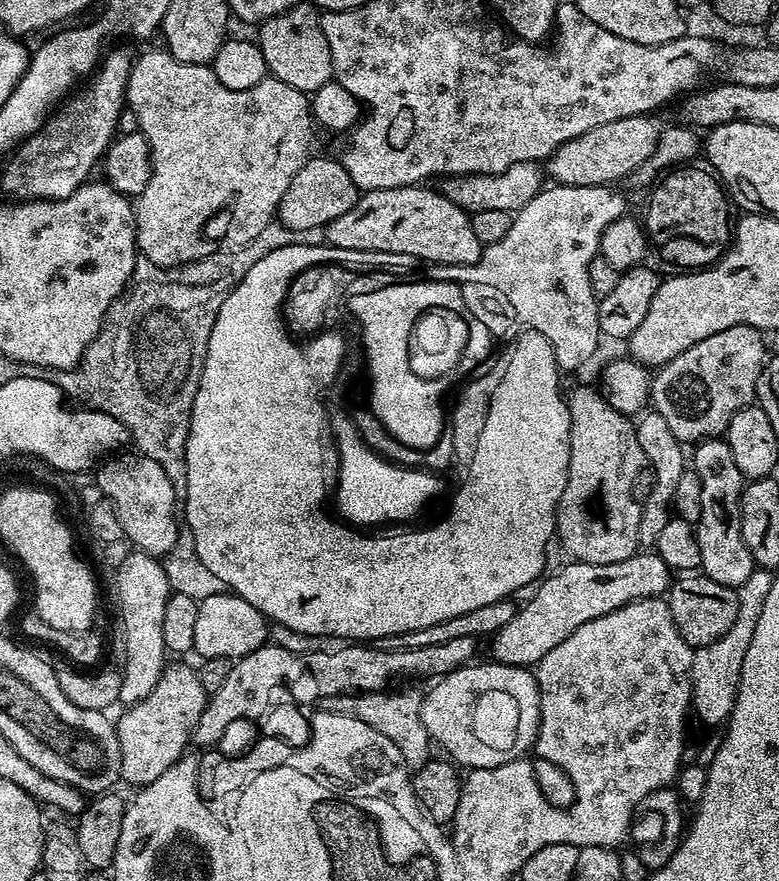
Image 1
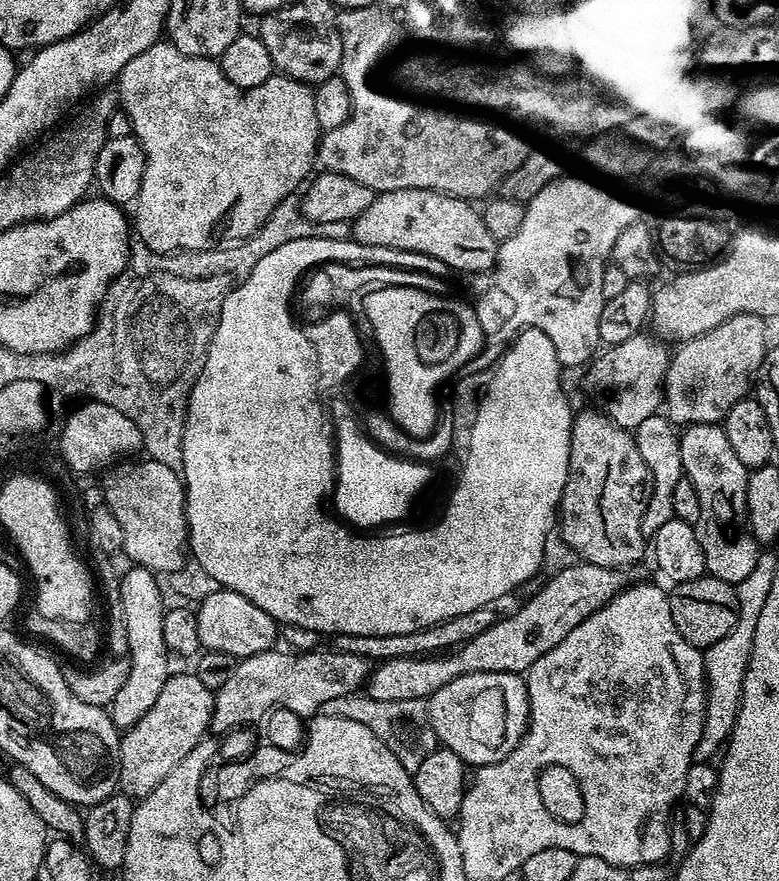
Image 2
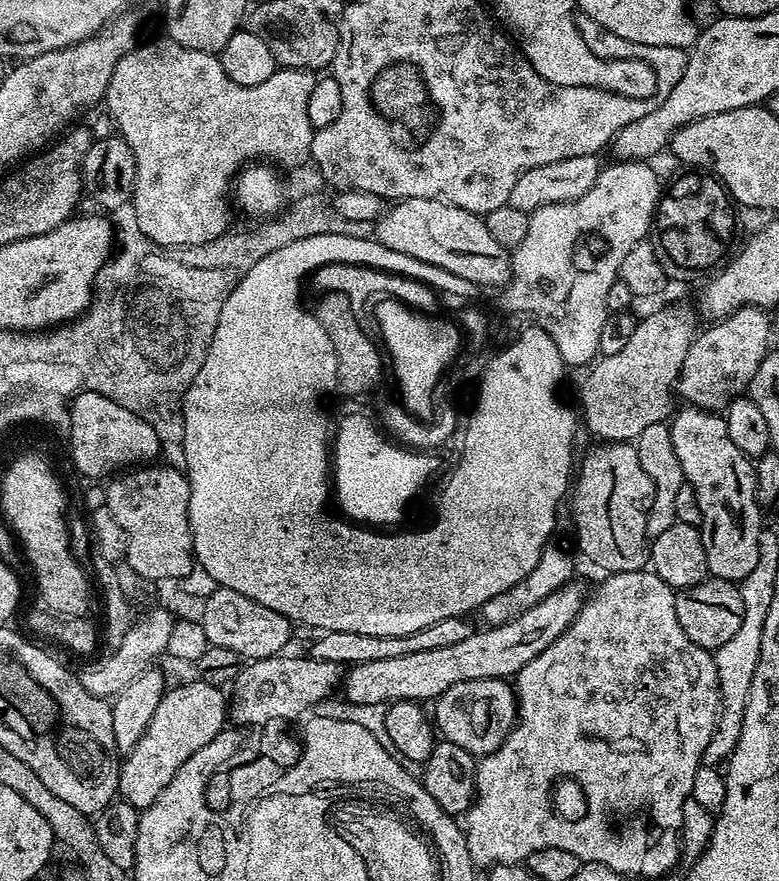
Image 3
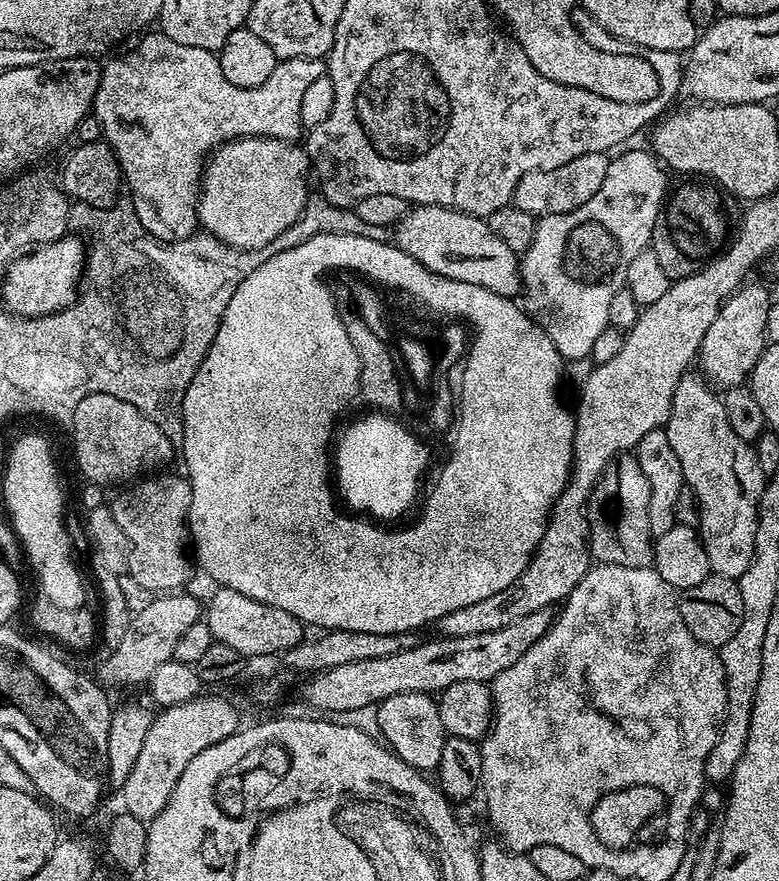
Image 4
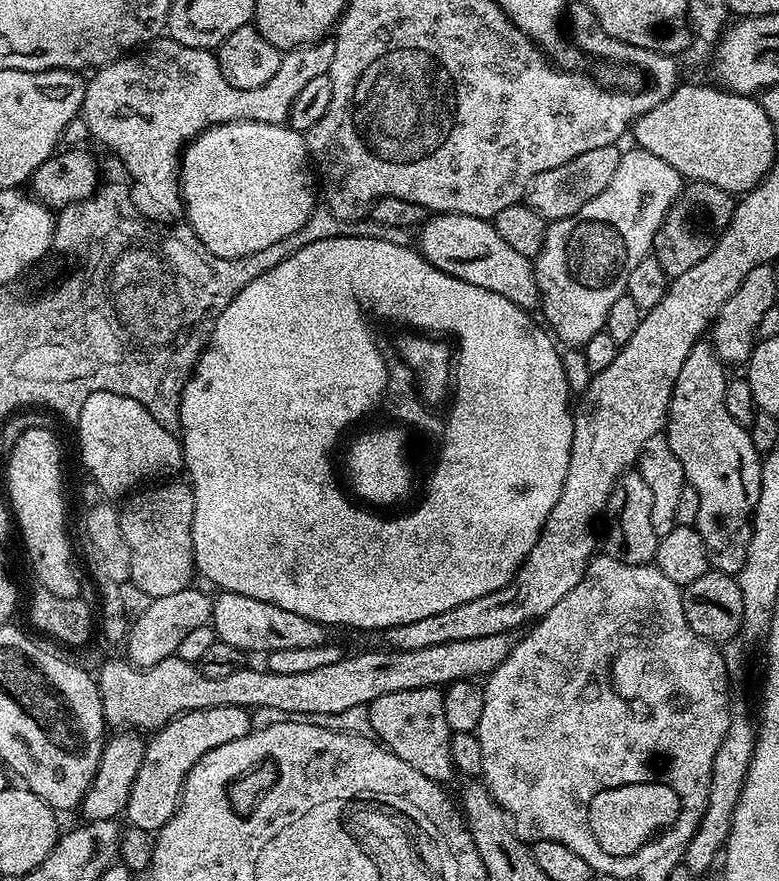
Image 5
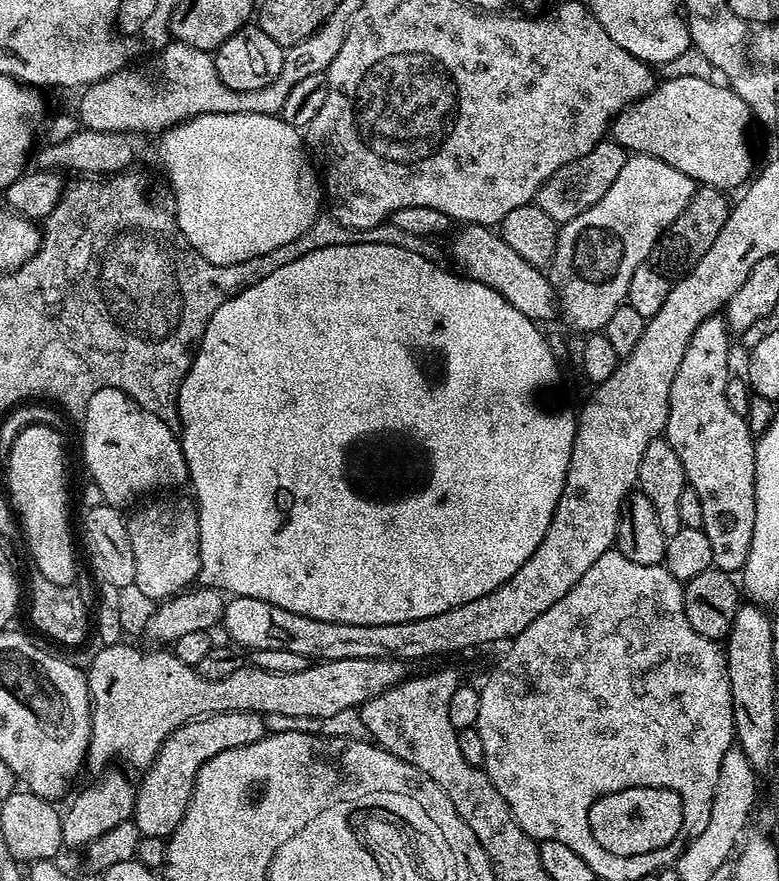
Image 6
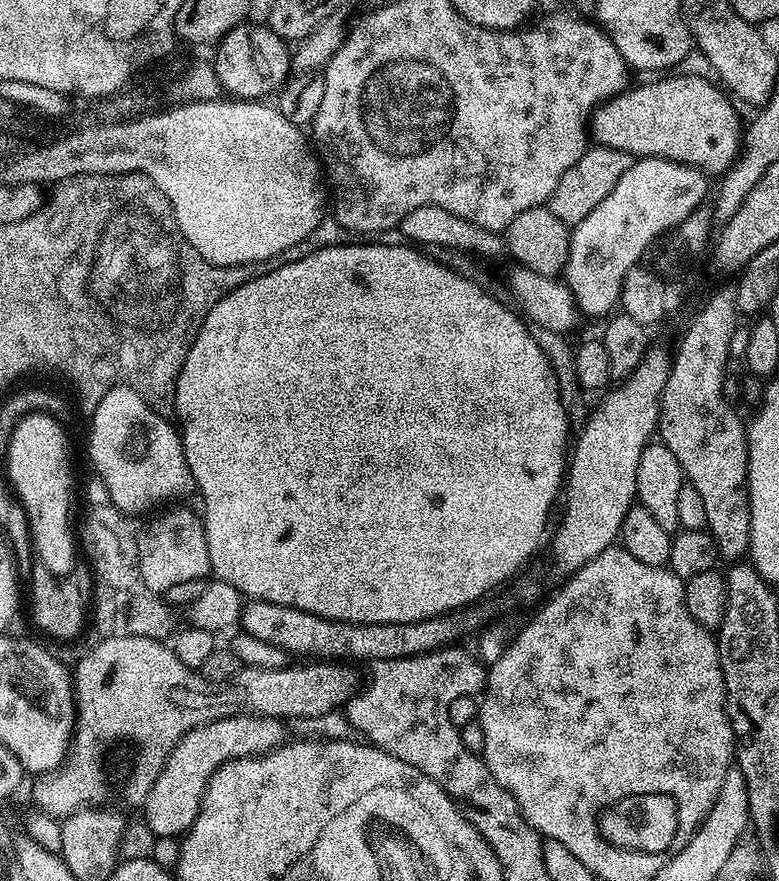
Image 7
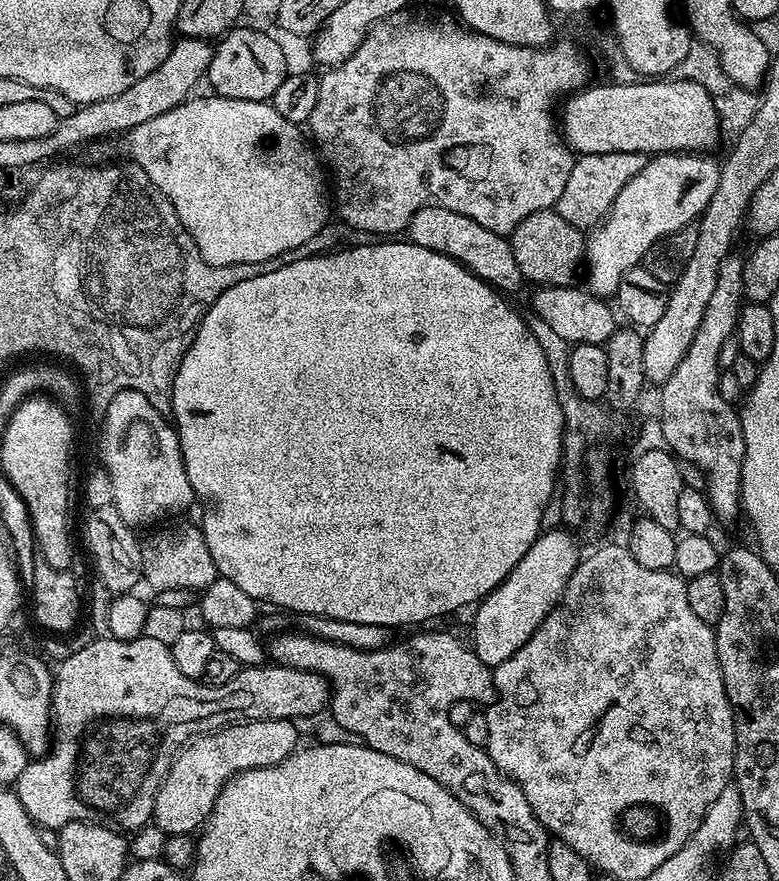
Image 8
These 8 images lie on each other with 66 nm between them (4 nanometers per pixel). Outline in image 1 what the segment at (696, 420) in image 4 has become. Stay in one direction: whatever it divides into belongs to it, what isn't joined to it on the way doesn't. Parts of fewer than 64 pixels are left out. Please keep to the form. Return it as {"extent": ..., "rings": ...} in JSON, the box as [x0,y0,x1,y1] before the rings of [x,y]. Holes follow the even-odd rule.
{"extent":[690,439,754,589],"rings":[[[727,439],[702,440],[693,448],[696,449],[690,452],[690,468],[702,482],[702,510],[694,522],[700,555],[699,571],[714,582],[722,582],[722,586],[738,589],[754,570],[752,555],[750,550],[746,550],[746,542],[742,538],[740,517],[746,481],[734,462],[734,454],[730,454]]]}

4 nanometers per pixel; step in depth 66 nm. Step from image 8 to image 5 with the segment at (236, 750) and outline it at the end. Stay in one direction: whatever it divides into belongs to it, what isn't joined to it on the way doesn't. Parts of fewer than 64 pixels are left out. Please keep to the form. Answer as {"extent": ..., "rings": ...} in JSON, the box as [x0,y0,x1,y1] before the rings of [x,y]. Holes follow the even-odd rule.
{"extent":[126,706,252,833],"rings":[[[210,706],[202,710],[190,710],[175,716],[169,724],[155,733],[153,740],[144,745],[144,757],[138,770],[138,778],[134,778],[134,786],[130,786],[130,798],[126,809],[127,823],[138,830],[157,833],[176,812],[180,804],[180,794],[184,791],[184,779],[190,770],[202,758],[202,754],[210,754],[214,746],[222,746],[226,742],[234,742],[251,732],[252,713],[247,708],[238,706]]]}

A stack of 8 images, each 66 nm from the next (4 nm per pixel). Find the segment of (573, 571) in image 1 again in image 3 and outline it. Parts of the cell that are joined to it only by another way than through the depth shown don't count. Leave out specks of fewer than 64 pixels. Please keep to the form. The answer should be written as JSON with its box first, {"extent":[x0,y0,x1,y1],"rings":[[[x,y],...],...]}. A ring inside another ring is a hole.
{"extent":[342,582,586,704],"rings":[[[569,582],[554,590],[550,598],[542,598],[538,606],[530,606],[526,614],[518,614],[518,618],[510,618],[510,622],[502,622],[481,627],[470,634],[470,638],[462,642],[454,642],[454,646],[442,646],[438,650],[418,650],[418,654],[402,654],[398,658],[386,658],[379,662],[362,662],[353,664],[345,671],[342,681],[343,699],[361,704],[397,704],[399,700],[415,700],[417,702],[435,702],[450,686],[458,686],[458,682],[474,682],[475,680],[508,680],[515,678],[550,642],[562,636],[574,622],[576,615],[582,610],[586,599],[586,588],[577,582]]]}

